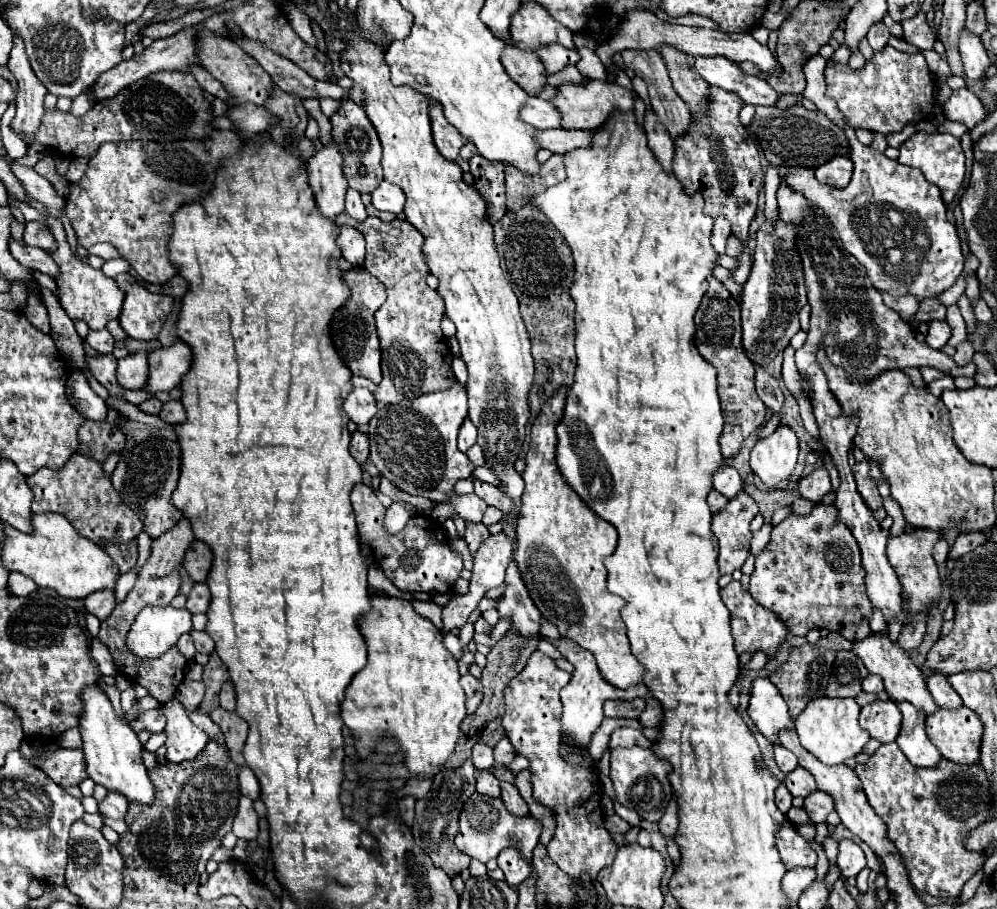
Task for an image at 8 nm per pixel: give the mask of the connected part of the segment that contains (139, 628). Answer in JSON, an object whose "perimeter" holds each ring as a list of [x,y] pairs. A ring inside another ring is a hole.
{"perimeter":[[[171,605],[167,607],[145,607],[131,625],[127,633],[127,649],[141,657],[141,659],[157,659],[171,647],[175,647],[179,635],[191,631],[191,613],[187,609],[175,609]]]}

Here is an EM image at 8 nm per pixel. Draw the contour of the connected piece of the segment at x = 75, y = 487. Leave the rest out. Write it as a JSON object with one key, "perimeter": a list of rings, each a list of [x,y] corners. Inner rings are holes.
{"perimeter":[[[73,453],[65,467],[57,471],[47,467],[39,469],[35,475],[27,477],[27,485],[35,493],[33,513],[61,513],[79,529],[79,535],[97,543],[99,547],[111,543],[129,543],[143,531],[143,523],[137,513],[121,501],[119,493],[111,485],[111,479],[103,475],[101,463],[79,453]]]}

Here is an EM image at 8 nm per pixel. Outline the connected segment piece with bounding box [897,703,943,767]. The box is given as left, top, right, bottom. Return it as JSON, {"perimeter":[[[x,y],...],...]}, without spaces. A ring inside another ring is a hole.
{"perimeter":[[[899,703],[897,707],[903,713],[903,727],[897,737],[899,749],[917,767],[937,767],[943,757],[925,735],[925,715],[911,703]]]}

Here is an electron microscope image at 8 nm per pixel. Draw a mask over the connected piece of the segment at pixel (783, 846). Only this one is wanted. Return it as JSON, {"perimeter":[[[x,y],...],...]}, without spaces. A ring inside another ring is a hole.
{"perimeter":[[[785,823],[777,833],[777,849],[787,869],[793,867],[815,867],[817,853],[811,849],[811,843],[797,835],[791,823]]]}

